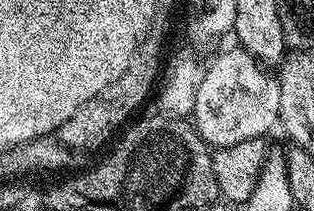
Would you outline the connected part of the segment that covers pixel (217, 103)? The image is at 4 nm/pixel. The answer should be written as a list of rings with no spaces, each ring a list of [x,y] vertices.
[[[234,48],[225,50],[213,63],[205,66],[205,75],[199,84],[199,92],[195,96],[195,104],[191,115],[192,125],[198,136],[210,148],[234,146],[243,140],[260,138],[268,135],[268,130],[278,125],[281,113],[279,112],[280,81],[268,74],[266,67],[258,62],[248,50]]]

